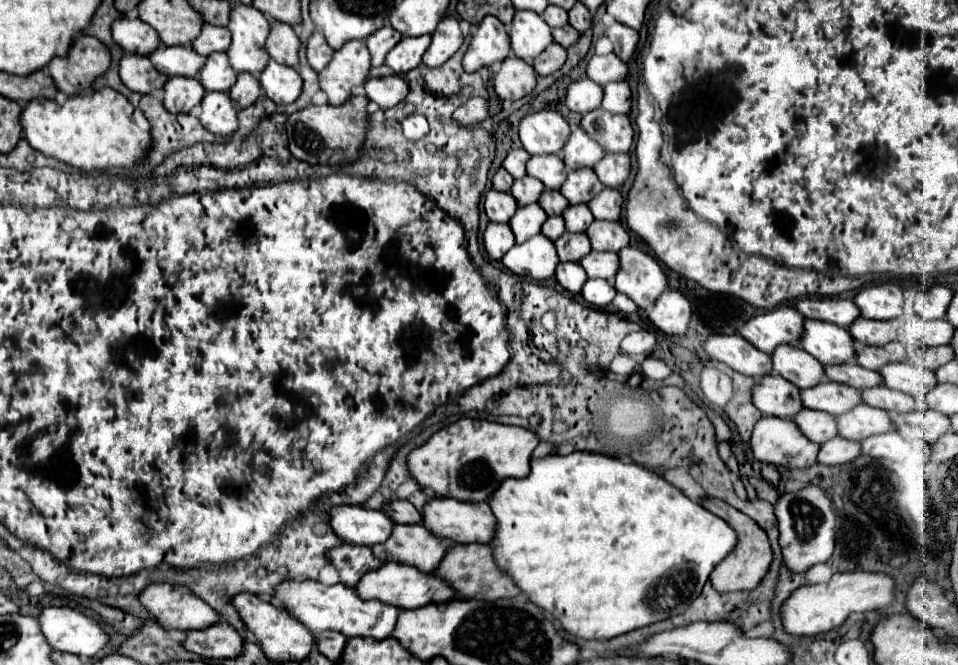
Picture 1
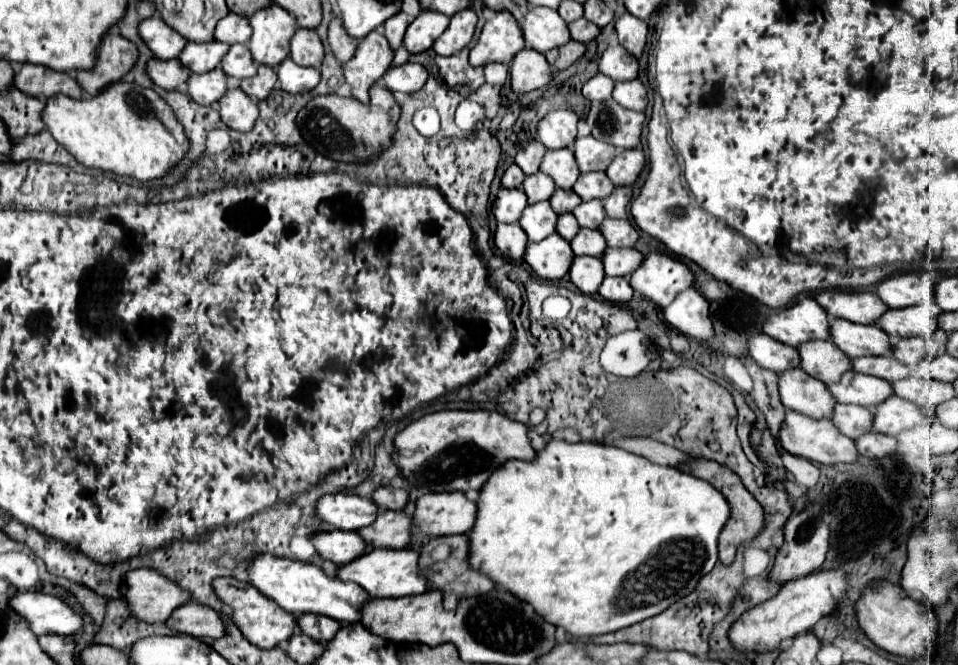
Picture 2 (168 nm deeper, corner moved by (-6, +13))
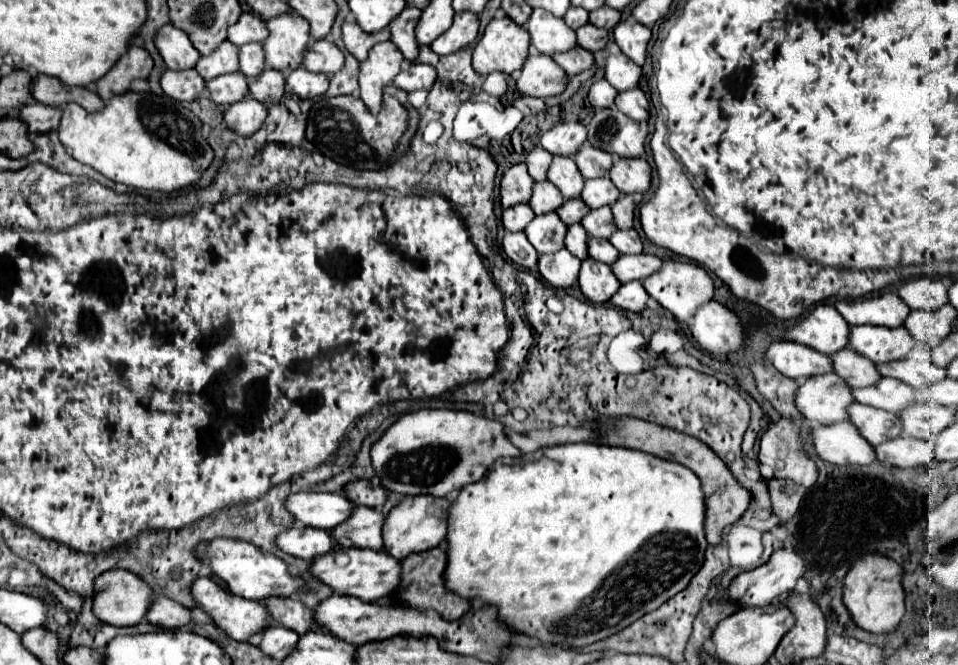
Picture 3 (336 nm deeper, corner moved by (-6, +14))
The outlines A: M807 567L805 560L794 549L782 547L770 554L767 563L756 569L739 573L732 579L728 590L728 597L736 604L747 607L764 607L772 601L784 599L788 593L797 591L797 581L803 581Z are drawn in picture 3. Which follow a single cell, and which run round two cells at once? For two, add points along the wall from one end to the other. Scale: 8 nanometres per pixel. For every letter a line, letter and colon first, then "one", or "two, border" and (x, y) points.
A: one

